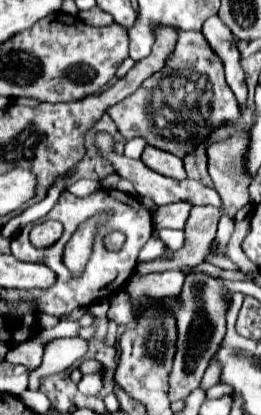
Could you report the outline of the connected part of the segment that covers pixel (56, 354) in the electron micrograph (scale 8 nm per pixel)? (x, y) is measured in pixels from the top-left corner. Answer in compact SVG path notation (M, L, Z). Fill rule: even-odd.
M56 338L46 344L44 360L38 370L30 374L30 390L40 388L40 376L62 372L86 354L86 340L82 338Z

